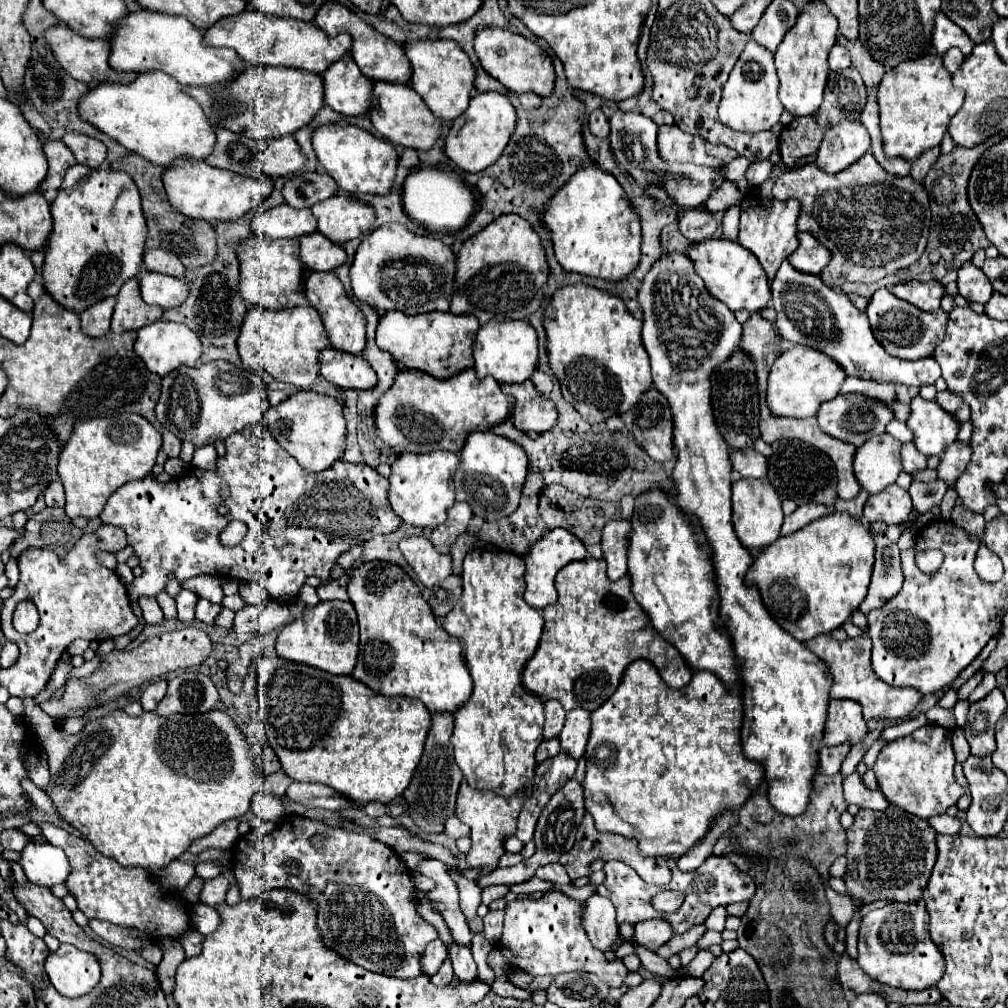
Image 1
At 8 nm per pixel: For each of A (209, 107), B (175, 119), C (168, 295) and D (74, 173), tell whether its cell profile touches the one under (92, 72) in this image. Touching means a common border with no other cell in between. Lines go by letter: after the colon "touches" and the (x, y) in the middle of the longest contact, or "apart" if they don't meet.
A: apart
B: touches (114, 82)
C: apart
D: apart

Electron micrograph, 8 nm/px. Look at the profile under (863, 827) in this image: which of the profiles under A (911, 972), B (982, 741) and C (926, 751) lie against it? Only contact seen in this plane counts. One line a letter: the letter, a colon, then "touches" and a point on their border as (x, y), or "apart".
A: touches (906, 902)
B: apart
C: touches (908, 812)

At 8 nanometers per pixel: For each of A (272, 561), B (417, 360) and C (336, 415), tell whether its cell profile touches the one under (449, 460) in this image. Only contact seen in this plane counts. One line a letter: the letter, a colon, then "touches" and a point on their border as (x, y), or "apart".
A: touches (390, 503)
B: apart
C: apart

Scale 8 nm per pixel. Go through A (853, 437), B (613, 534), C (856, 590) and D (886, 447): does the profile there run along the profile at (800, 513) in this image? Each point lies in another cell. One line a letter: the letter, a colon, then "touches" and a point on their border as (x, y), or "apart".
A: apart
B: apart
C: touches (804, 525)
D: apart

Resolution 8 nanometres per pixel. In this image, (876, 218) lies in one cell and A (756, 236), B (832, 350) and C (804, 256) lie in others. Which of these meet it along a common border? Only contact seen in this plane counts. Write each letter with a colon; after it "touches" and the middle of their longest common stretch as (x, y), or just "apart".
A: touches (800, 207)
B: touches (827, 284)
C: touches (820, 244)

